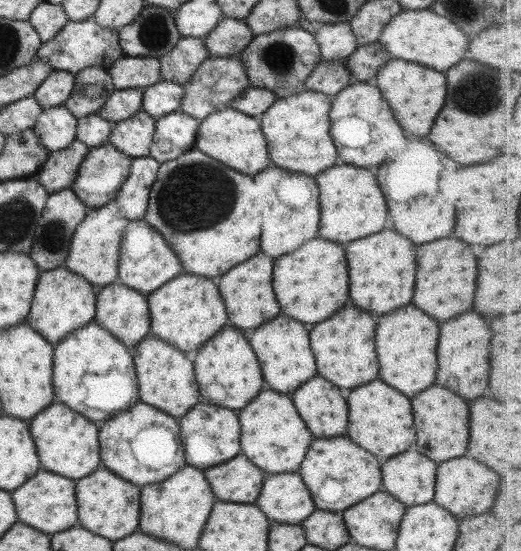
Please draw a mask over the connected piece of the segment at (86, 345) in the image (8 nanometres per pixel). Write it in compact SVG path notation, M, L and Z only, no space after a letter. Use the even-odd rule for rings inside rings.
M93 321L68 333L58 344L54 344L53 346L51 367L52 388L55 400L65 404L69 409L77 411L77 413L80 413L88 420L105 421L105 419L109 419L109 413L101 413L101 411L95 411L95 409L89 409L89 407L83 405L85 389L81 387L81 377L73 377L73 371L75 371L73 367L77 365L81 371L99 373L99 375L101 375L101 373L107 373L109 369L117 369L119 373L129 373L129 371L131 371L131 381L135 383L136 373L134 372L131 350ZM93 357L99 359L99 361L93 361ZM91 365L101 365L101 367L97 367L97 371L93 371Z

